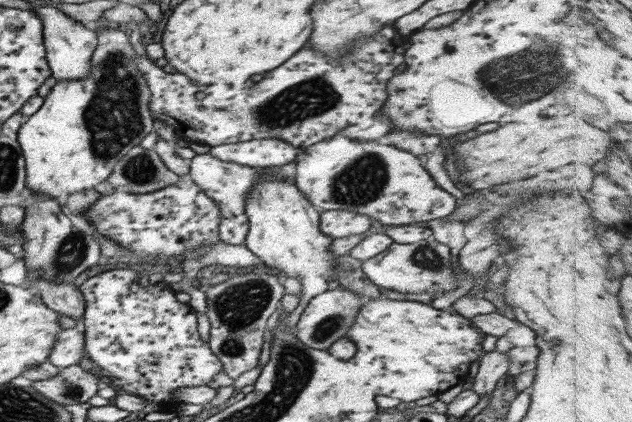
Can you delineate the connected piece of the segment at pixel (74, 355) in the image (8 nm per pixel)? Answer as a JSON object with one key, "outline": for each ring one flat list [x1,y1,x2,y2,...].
{"outline":[[69,328,58,333,48,362,60,369,78,365,85,356,85,332,81,328]]}

